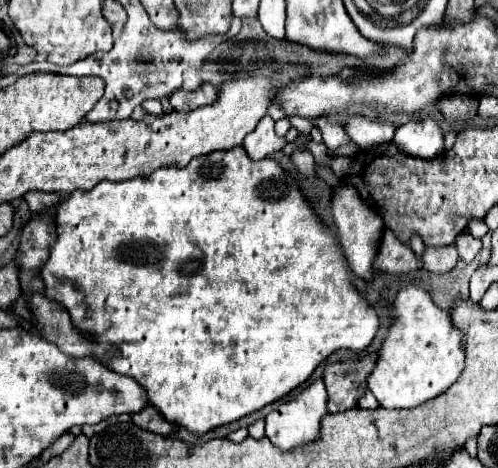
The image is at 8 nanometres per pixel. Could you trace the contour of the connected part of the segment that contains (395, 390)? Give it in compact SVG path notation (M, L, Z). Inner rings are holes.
M418 285L402 287L396 299L392 301L392 325L378 351L378 361L368 375L368 389L378 399L380 407L386 407L386 409L418 407L424 401L434 399L436 395L444 393L458 379L462 369L464 369L464 335L462 331L456 331L456 327L452 327L448 311L438 309L432 303L430 295Z

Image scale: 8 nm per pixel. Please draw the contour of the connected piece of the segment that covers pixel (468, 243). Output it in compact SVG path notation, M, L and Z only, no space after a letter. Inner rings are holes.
M464 235L458 243L458 251L460 251L460 259L464 261L472 261L482 249L482 241L480 239L474 239L470 235Z

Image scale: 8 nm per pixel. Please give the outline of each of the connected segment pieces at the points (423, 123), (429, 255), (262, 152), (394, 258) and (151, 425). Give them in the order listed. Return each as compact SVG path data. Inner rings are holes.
M422 117L398 127L392 143L396 143L408 155L434 157L444 151L444 133L436 119Z
M426 247L426 253L422 255L424 269L432 273L448 273L458 263L458 251L456 247Z
M266 115L260 119L256 129L244 137L242 147L246 149L248 155L252 155L252 161L264 159L266 155L280 151L288 141L284 137L278 137L274 131L274 121Z
M386 231L374 261L374 269L382 273L402 275L402 273L416 271L418 267L420 267L420 261L414 255L414 251L408 245L400 243L392 231Z
M144 407L142 411L132 413L132 421L134 421L134 425L140 425L142 429L148 429L148 431L160 433L160 435L164 435L164 437L178 429L176 425L168 423L168 421L166 421L156 409L152 409L152 407Z

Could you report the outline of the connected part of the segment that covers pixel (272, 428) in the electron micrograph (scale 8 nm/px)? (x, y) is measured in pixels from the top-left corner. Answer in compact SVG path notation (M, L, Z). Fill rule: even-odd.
M318 379L312 385L308 385L302 393L298 393L294 399L278 405L278 409L274 409L272 413L266 415L266 437L282 451L290 451L292 447L300 447L304 443L316 441L316 435L320 433L320 419L326 413L328 413L326 387L324 387L322 379Z

